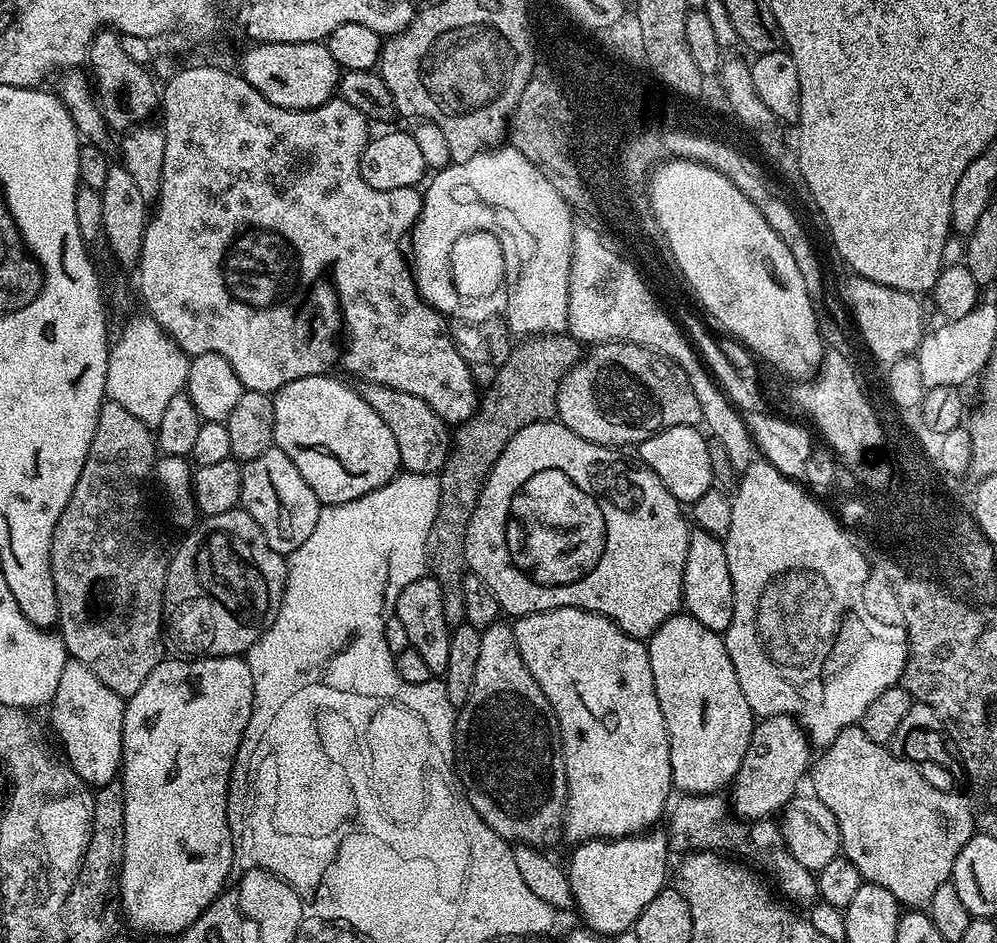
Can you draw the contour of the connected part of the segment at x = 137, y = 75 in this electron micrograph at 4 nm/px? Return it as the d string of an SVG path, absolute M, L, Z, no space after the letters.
M115 30L97 32L91 46L88 47L86 68L94 85L94 95L99 103L100 112L103 113L109 129L116 131L117 128L117 133L123 134L130 128L151 121L152 111L155 108L157 111L162 96L153 73L145 65L134 62L134 58L130 58L130 54L122 50L120 37L121 33Z

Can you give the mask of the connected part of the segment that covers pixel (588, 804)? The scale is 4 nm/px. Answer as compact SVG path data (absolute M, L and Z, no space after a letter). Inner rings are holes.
M555 608L545 612L535 612L529 616L519 617L512 624L514 638L518 642L518 650L522 654L522 662L526 662L526 670L538 682L542 694L550 702L556 715L556 724L560 728L560 749L564 752L564 769L568 783L568 804L564 807L564 823L562 825L563 839L571 842L586 840L611 840L618 836L631 836L651 829L656 819L665 815L669 807L668 795L673 795L672 775L670 774L670 746L666 722L662 718L662 706L658 702L658 694L654 686L654 674L650 670L650 658L645 641L635 640L626 635L613 620L608 620L596 612L587 612L581 608Z

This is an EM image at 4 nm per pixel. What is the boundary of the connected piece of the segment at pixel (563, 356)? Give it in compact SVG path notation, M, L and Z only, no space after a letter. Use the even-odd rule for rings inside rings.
M546 332L539 336L530 336L521 339L515 345L506 358L501 368L495 369L492 381L488 389L483 389L478 400L478 411L454 432L454 443L451 445L448 461L440 469L440 505L438 514L432 517L432 529L424 539L427 571L440 583L442 590L442 614L446 614L446 622L450 626L465 623L464 619L464 573L466 571L466 537L468 536L468 523L472 512L476 509L476 503L480 492L484 488L484 480L488 471L498 462L506 442L522 430L522 426L530 426L539 420L550 420L556 416L556 395L560 389L560 379L574 367L582 355L582 345L579 340L564 332Z

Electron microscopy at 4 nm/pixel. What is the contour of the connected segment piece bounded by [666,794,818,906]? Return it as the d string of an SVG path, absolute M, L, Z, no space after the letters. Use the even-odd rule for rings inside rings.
M720 794L711 796L681 795L680 801L677 804L675 801L671 805L666 816L669 849L673 853L680 852L679 854L687 854L693 850L723 850L725 853L735 854L737 857L745 856L745 858L740 858L759 869L765 877L768 875L780 887L781 894L779 893L779 895L785 901L793 900L793 902L788 902L793 905L805 904L805 906L817 903L816 876L810 870L806 870L806 866L802 866L802 862L798 862L798 858L794 858L790 854L788 844L784 841L781 825L772 818L737 822L730 815L729 801L725 797L723 800L722 797L723 795Z

